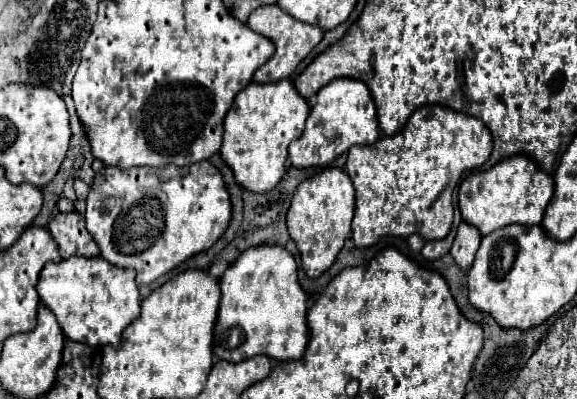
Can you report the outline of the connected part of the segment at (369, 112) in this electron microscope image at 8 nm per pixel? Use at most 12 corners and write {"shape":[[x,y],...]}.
{"shape":[[358,79],[322,87],[294,167],[326,167],[380,137],[372,93]]}

